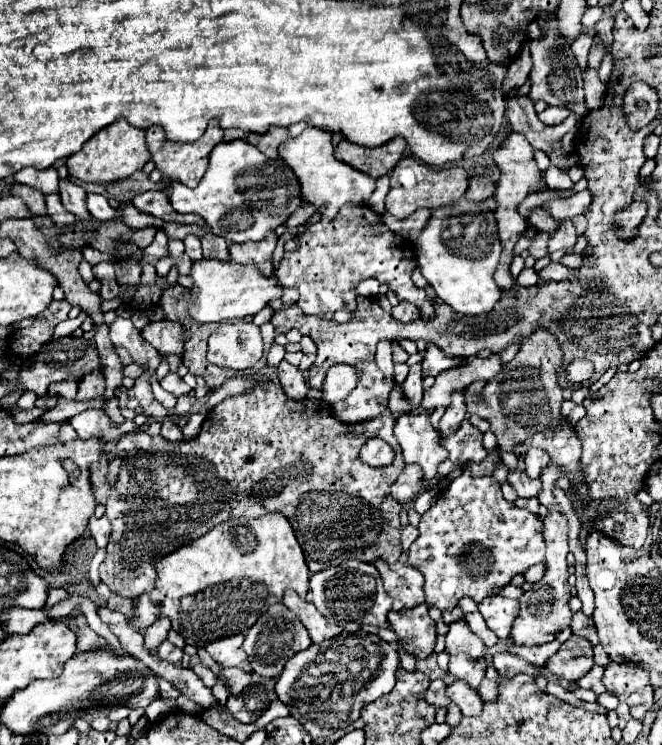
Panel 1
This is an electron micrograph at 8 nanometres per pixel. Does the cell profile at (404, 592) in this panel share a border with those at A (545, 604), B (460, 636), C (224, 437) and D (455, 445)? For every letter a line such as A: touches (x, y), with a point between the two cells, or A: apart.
A: apart
B: apart
C: touches (384, 560)
D: apart

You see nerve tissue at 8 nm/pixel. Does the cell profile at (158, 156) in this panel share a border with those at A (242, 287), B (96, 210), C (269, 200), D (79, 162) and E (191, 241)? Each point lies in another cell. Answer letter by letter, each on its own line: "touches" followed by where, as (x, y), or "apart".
A: apart
B: apart
C: touches (201, 176)
D: touches (147, 146)
E: apart

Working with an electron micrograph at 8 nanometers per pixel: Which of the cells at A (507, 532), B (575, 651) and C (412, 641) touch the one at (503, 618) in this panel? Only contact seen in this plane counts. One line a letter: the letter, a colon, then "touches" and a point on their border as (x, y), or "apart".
A: touches (486, 597)
B: apart
C: apart

